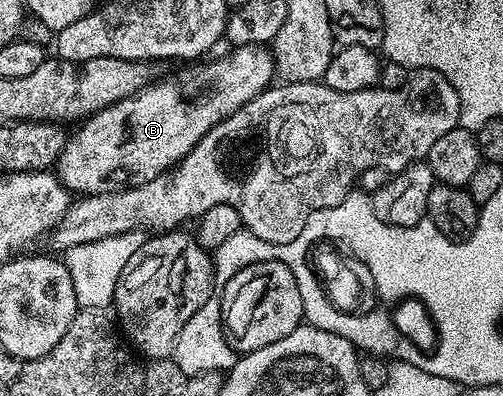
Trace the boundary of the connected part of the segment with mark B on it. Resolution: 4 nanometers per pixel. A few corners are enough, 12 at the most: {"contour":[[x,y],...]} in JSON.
{"contour":[[265,46],[190,65],[84,119],[74,195],[172,170],[274,85]]}

